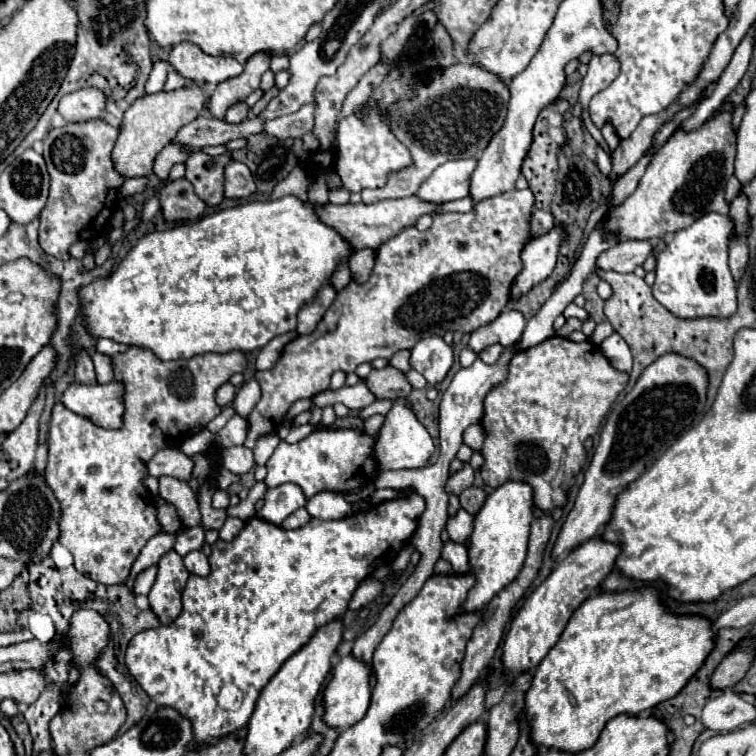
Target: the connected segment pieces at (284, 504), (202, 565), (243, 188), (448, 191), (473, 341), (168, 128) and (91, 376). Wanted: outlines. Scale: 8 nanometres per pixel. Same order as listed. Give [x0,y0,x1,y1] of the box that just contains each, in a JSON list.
[[257,483,307,525],[183,551,211,577],[225,161,255,199],[417,159,477,203],[469,309,527,355],[113,85,207,177],[75,351,97,383]]

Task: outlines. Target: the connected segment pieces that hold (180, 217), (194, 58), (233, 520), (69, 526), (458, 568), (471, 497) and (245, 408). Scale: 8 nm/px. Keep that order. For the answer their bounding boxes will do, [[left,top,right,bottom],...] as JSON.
[[159,179,205,221],[169,43,243,83],[219,517,245,541],[45,347,247,585],[441,543,469,573],[459,487,487,515],[231,379,261,419]]

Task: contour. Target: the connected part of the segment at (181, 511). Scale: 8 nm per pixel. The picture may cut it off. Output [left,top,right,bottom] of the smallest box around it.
[159,475,201,527]

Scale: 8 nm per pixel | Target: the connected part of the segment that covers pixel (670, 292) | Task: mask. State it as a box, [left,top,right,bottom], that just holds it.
[655,213,737,319]

